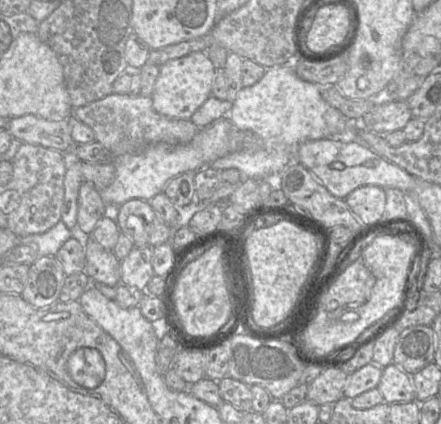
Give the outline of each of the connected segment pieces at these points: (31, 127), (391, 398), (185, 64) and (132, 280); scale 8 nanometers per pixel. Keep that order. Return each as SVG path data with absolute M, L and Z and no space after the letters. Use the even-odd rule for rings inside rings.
M24 115L11 119L7 131L13 139L22 143L41 145L61 153L79 145L72 140L68 119L46 120L34 115Z
M395 363L383 368L377 388L388 404L415 401L412 377Z
M193 52L167 61L160 67L152 93L153 107L159 114L172 119L189 120L209 98L217 69L206 52Z
M134 247L120 261L121 283L145 291L151 278L155 275L152 268L154 247Z

